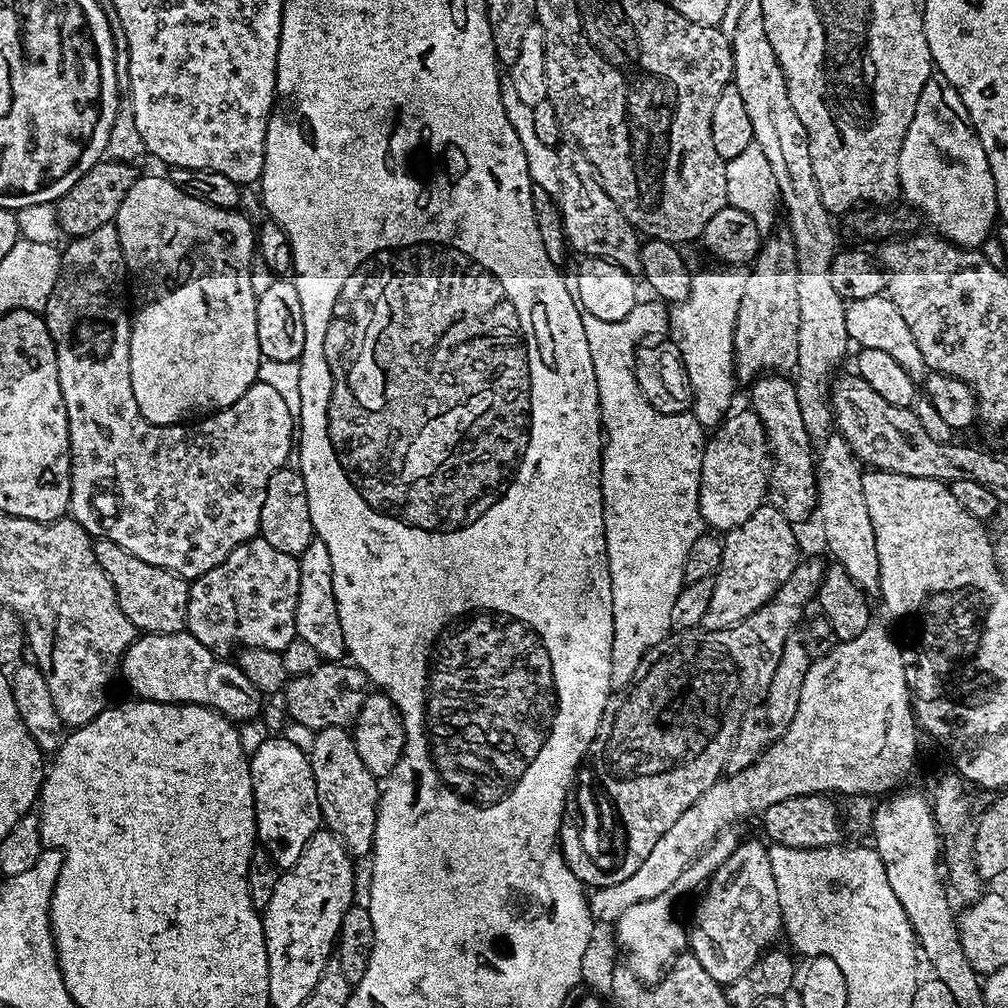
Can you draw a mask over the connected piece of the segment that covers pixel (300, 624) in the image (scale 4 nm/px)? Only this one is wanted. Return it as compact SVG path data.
M314 538L298 559L300 577L296 635L317 651L321 661L343 661L346 656L346 638L342 634L342 622L338 618L338 602L334 598L334 566L330 566L330 550L326 550L326 542Z

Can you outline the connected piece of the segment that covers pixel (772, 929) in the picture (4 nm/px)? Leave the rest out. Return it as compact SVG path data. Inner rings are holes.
M756 840L737 843L730 858L710 877L703 892L692 924L690 920L690 952L702 962L714 982L727 986L746 975L750 966L757 964L761 955L782 936L784 915L780 913L780 891L778 882L774 882L768 848Z

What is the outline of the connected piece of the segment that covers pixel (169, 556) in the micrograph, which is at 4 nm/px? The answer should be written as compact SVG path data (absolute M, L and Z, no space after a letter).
M115 223L106 226L98 226L98 230L92 231L90 234L82 234L67 241L68 249L65 247L60 254L60 269L58 270L58 278L54 282L54 290L50 294L50 298L46 302L43 310L43 318L46 326L50 330L50 338L54 342L54 350L56 351L56 361L58 362L58 382L62 390L62 398L66 406L66 418L68 419L68 429L70 430L70 454L72 455L72 493L70 494L70 516L71 519L78 521L82 527L88 531L88 535L101 540L109 540L118 546L122 546L122 550L126 550L130 554L134 554L134 558L142 558L142 562L150 562L150 566L162 566L162 570L170 570L174 574L178 574L184 580L189 582L196 580L202 574L206 574L206 570L214 570L214 566L218 566L231 552L238 546L242 546L247 540L252 539L260 530L260 515L262 514L262 498L266 498L266 486L270 474L274 474L279 468L285 467L289 463L288 455L294 452L294 412L288 408L283 402L282 397L278 395L273 387L252 382L248 389L241 391L233 400L232 405L228 408L219 409L211 414L205 415L203 418L197 419L195 422L179 424L151 424L146 418L142 418L138 402L134 398L134 390L130 386L130 334L132 333L132 321L130 319L129 309L124 309L124 280L126 284L126 269L124 267L124 255L122 254L122 246L118 238L118 230Z

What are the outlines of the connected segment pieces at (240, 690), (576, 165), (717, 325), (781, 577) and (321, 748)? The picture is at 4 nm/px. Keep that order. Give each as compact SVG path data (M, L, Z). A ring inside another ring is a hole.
M188 631L174 634L140 634L133 644L128 647L123 660L120 661L119 675L124 676L133 697L141 700L156 700L160 704L201 704L203 708L213 708L221 712L233 722L254 720L261 715L260 700L262 693L250 682L248 673L243 672L235 663L227 664L227 659L211 652L198 638L194 638Z
M564 142L556 148L558 154L558 203L568 247L573 253L594 260L609 260L622 270L640 272L640 246L634 225L614 206L612 199L596 177L594 166L577 144Z
M744 270L724 271L728 272L697 271L692 278L691 295L680 304L671 305L672 317L669 320L667 312L669 309L659 299L652 298L649 304L636 303L631 317L627 320L587 321L588 341L592 343L594 374L598 382L600 423L603 435L606 437L602 444L600 485L604 499L604 533L608 569L612 579L614 610L614 646L610 674L613 681L620 686L630 683L638 666L644 661L644 655L651 648L664 644L669 639L672 628L670 614L674 610L674 602L680 589L685 585L686 554L690 546L694 546L694 538L698 538L706 528L700 513L700 471L706 443L704 428L708 428L707 430L719 428L734 406L732 395L738 387L734 326L748 277L748 272ZM668 324L672 327L670 339L680 352L692 387L690 414L680 412L675 416L654 410L654 406L650 406L650 402L638 386L635 369L637 346L643 345L649 338L663 337L667 333L664 331L667 330Z
M766 502L754 510L742 526L734 526L734 530L723 533L722 562L714 577L714 594L703 622L705 629L732 628L741 624L747 616L772 599L782 582L794 574L801 556L796 545L796 532L792 528L795 528L793 521L784 517L782 510Z
M322 728L313 736L316 737L310 747L310 759L323 827L339 838L349 856L367 857L372 851L376 806L380 803L381 789L377 777L372 776L362 758L358 758L358 746L354 746L348 728Z

